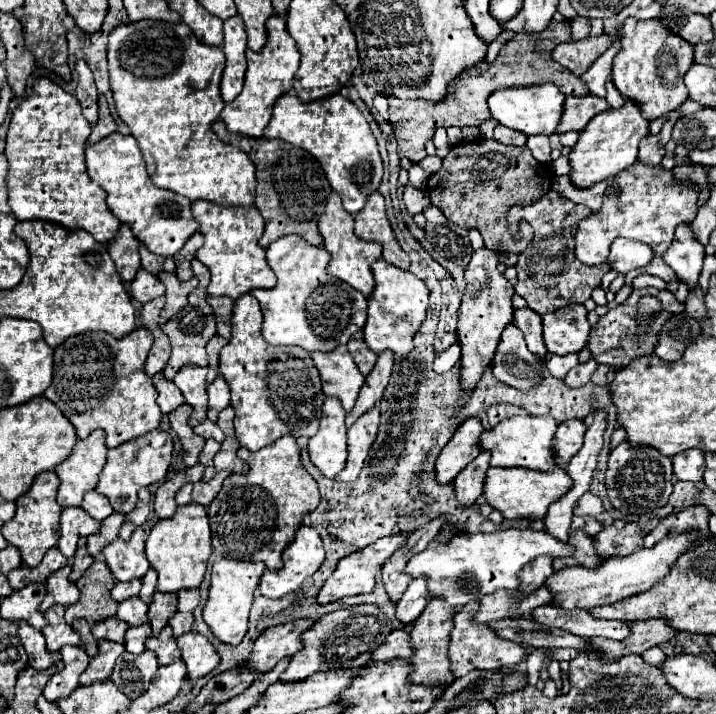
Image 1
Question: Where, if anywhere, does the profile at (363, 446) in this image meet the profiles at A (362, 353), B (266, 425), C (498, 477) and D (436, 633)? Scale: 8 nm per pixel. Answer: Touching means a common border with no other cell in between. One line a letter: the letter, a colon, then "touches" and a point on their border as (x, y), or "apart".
A: apart
B: apart
C: apart
D: apart

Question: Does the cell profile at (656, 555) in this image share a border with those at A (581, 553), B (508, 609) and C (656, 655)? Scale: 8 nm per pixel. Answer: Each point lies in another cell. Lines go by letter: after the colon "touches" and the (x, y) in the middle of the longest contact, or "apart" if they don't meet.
A: touches (581, 566)
B: touches (550, 592)
C: apart

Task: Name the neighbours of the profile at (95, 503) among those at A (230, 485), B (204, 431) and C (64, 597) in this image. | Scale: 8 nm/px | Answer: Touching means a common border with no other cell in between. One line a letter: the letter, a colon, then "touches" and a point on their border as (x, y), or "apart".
A: apart
B: apart
C: apart

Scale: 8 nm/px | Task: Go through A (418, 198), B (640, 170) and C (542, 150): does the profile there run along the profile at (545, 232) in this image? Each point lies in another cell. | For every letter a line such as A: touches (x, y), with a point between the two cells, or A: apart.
A: apart
B: touches (575, 245)
C: apart

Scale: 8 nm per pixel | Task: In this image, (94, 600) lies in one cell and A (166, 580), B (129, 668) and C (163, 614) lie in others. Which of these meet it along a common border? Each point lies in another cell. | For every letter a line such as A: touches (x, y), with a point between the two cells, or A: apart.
A: apart
B: apart
C: apart

